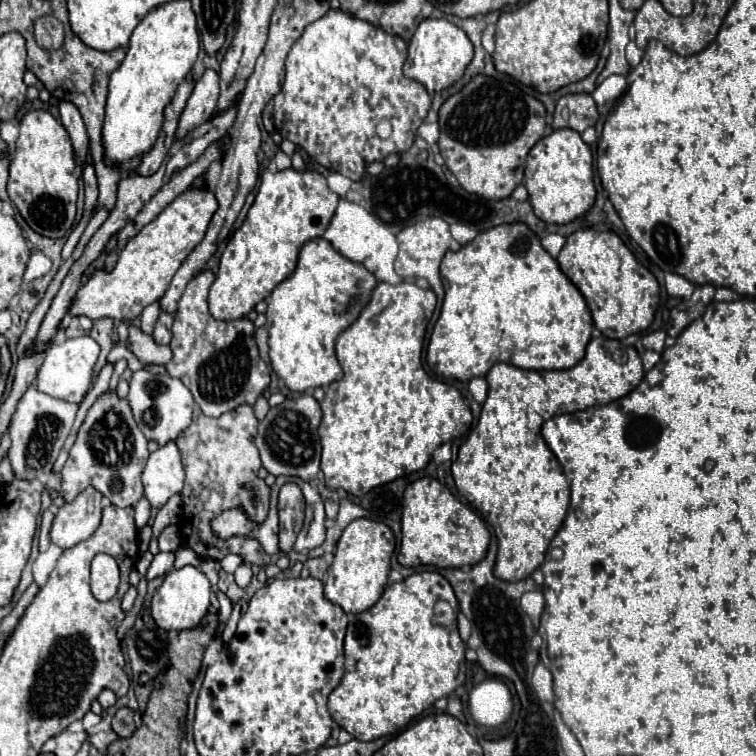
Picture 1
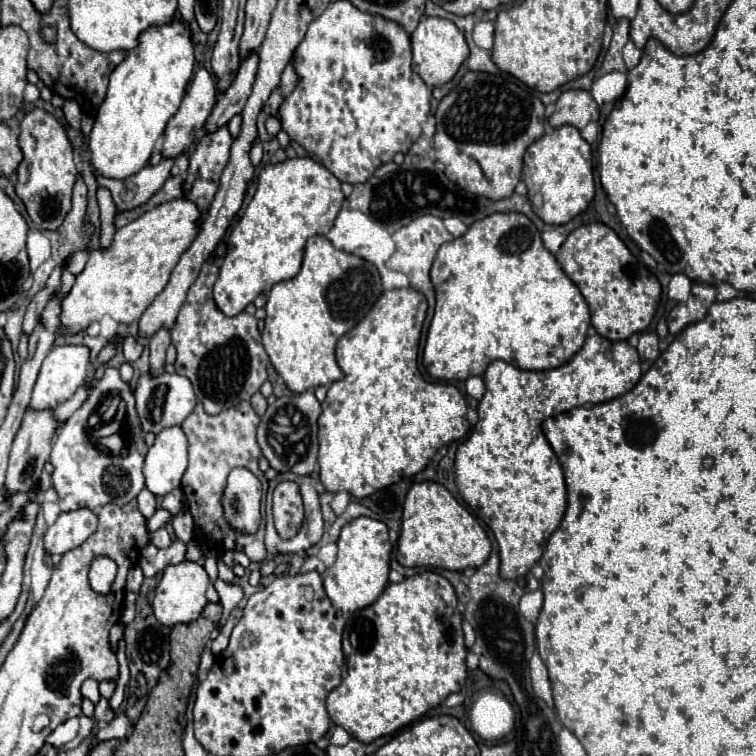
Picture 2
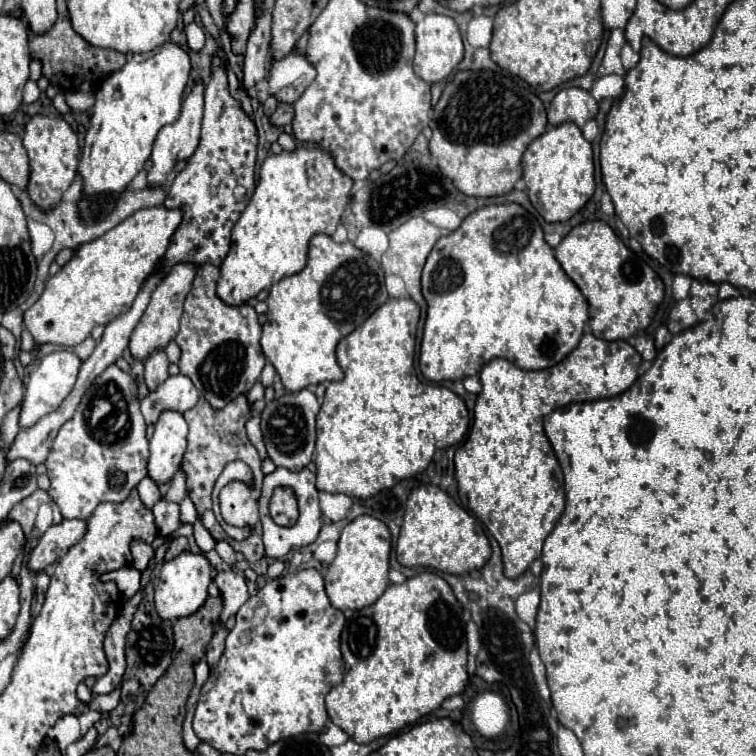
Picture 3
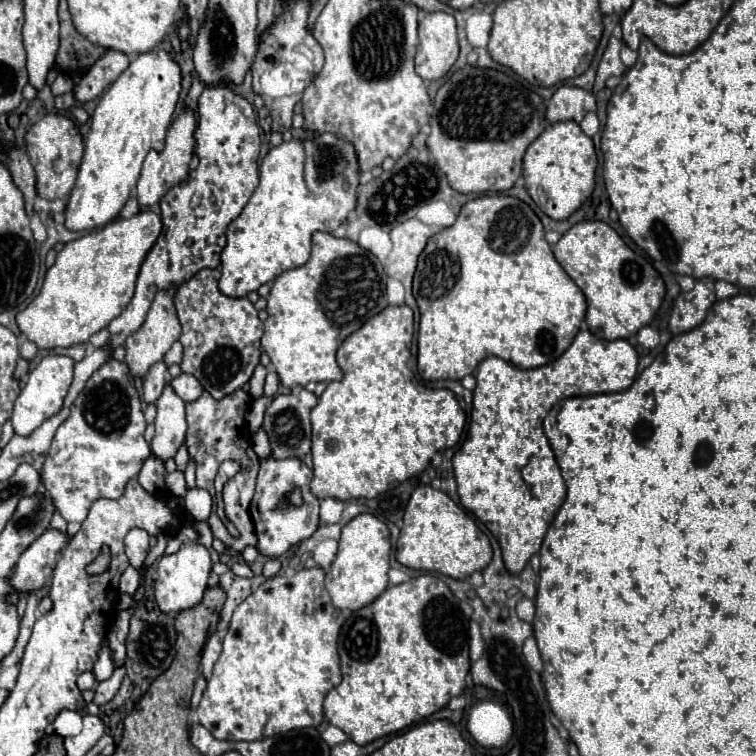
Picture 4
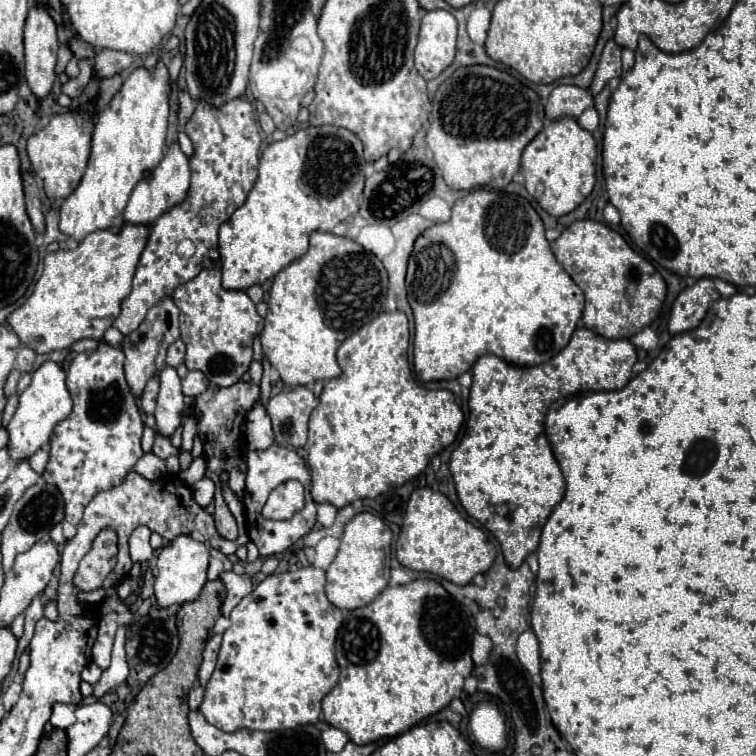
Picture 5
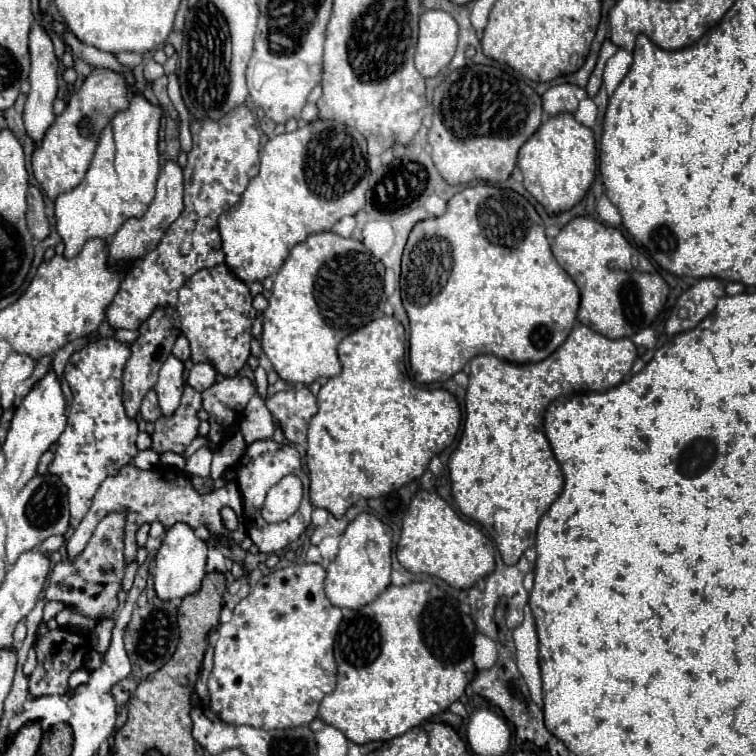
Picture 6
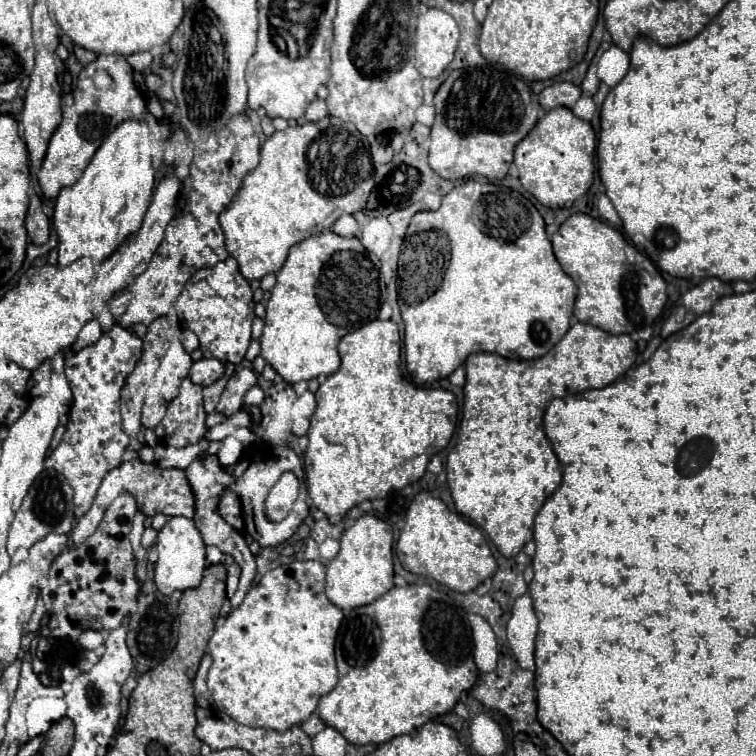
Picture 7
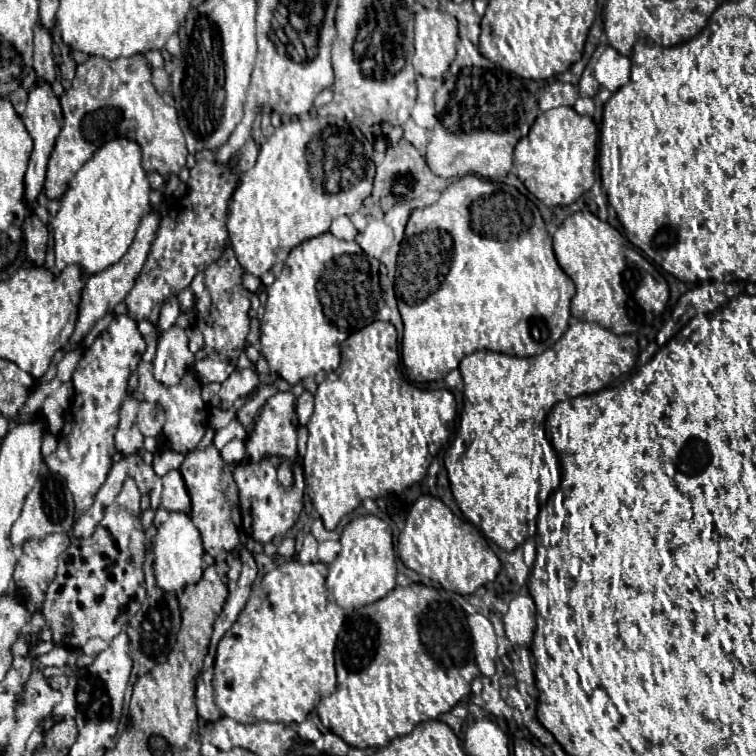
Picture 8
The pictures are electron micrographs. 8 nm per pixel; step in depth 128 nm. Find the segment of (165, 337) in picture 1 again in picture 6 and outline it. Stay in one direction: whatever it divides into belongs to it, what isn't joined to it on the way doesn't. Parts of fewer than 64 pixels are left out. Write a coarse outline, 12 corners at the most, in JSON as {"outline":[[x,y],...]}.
{"outline":[[150,390],[140,406],[144,420],[160,418],[158,396]]}

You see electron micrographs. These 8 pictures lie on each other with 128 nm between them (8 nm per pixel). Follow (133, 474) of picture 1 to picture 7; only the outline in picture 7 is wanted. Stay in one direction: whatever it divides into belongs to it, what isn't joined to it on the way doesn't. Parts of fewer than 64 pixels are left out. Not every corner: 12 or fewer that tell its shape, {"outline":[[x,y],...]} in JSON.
{"outline":[[114,326],[66,358],[72,410],[46,466],[76,518],[124,462],[118,402],[142,340]]}

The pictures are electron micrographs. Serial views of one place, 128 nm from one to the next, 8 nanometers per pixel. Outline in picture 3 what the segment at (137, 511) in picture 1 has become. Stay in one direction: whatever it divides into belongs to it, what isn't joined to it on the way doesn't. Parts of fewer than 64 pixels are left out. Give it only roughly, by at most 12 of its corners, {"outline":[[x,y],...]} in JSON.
{"outline":[[146,476],[138,484],[140,500],[152,508],[160,500],[158,486]]}

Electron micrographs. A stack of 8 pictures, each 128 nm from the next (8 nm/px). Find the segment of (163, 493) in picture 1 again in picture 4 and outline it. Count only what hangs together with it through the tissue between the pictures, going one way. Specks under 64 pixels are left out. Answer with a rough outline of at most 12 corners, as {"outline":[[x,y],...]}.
{"outline":[[166,384],[152,454],[166,462],[186,436],[184,402]]}

